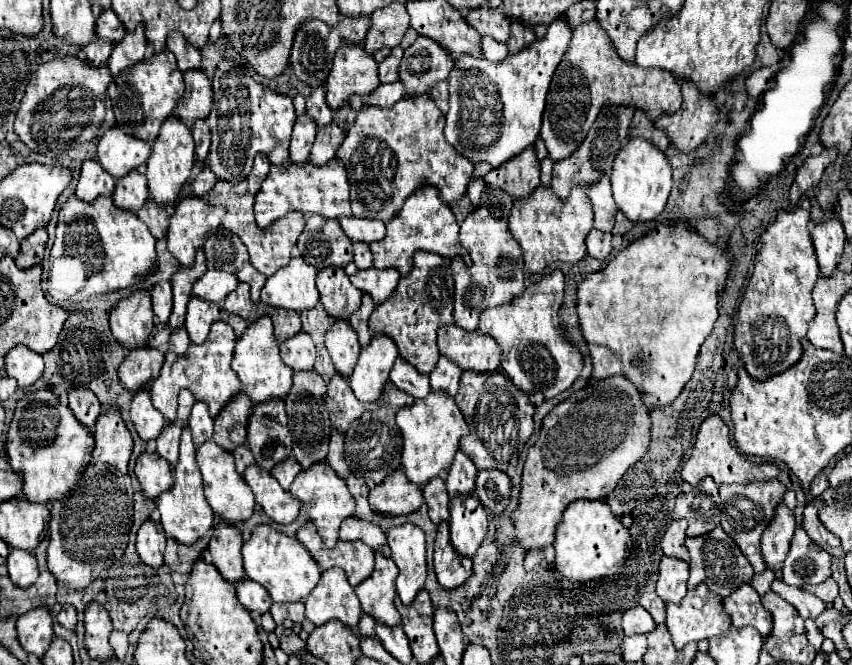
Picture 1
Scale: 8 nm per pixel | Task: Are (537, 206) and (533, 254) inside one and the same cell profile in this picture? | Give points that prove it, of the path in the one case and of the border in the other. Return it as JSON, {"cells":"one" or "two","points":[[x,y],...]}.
{"cells":"one","points":[[529,212]]}

